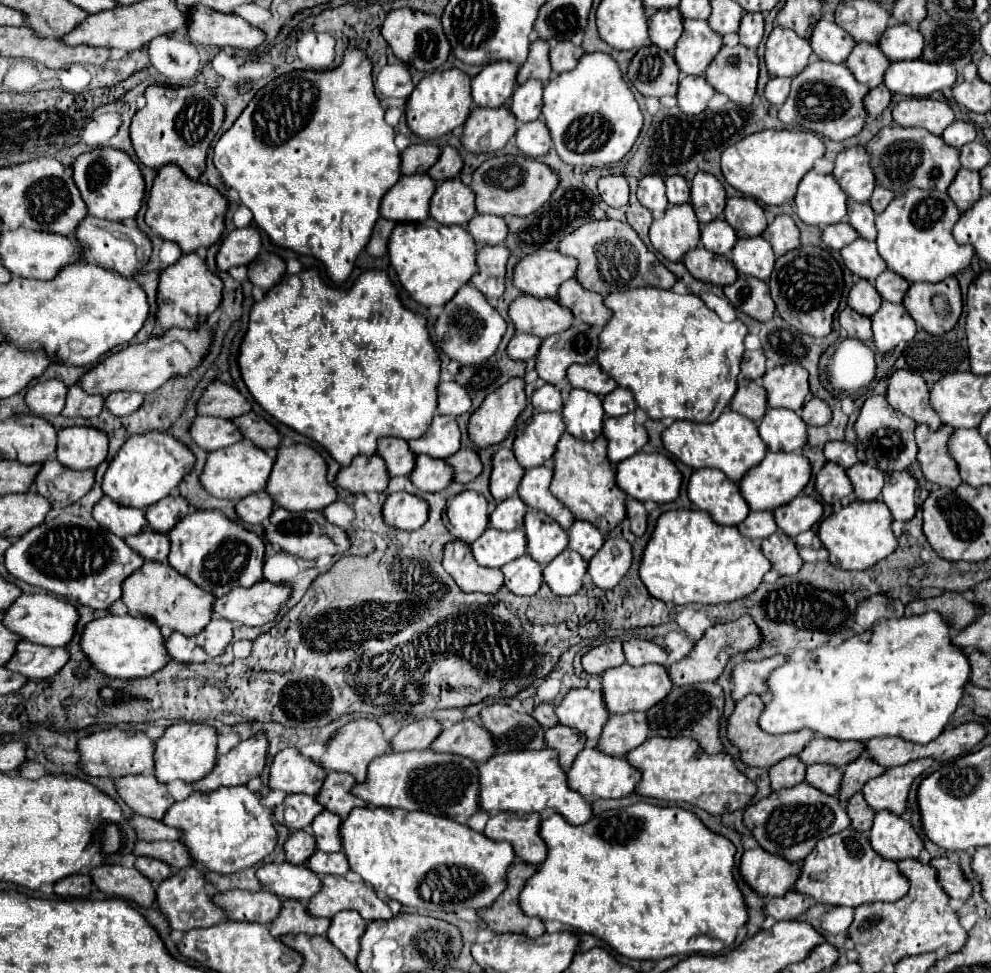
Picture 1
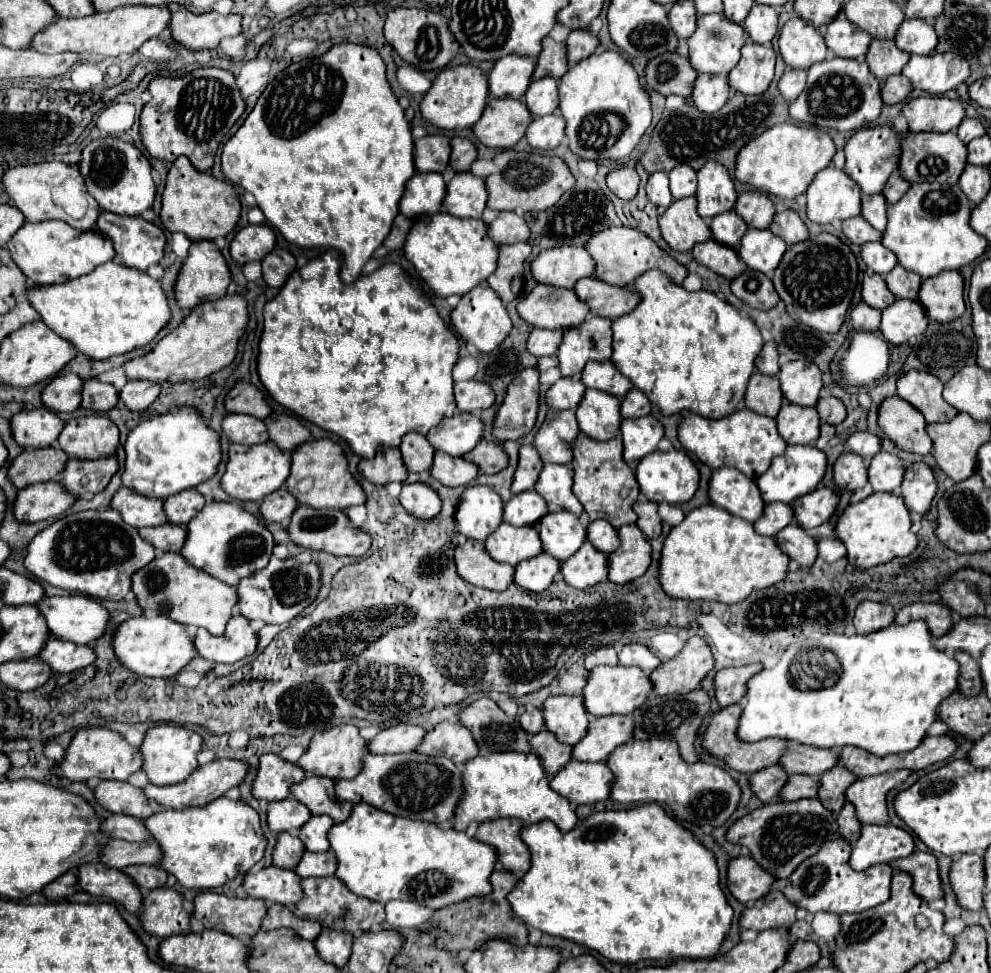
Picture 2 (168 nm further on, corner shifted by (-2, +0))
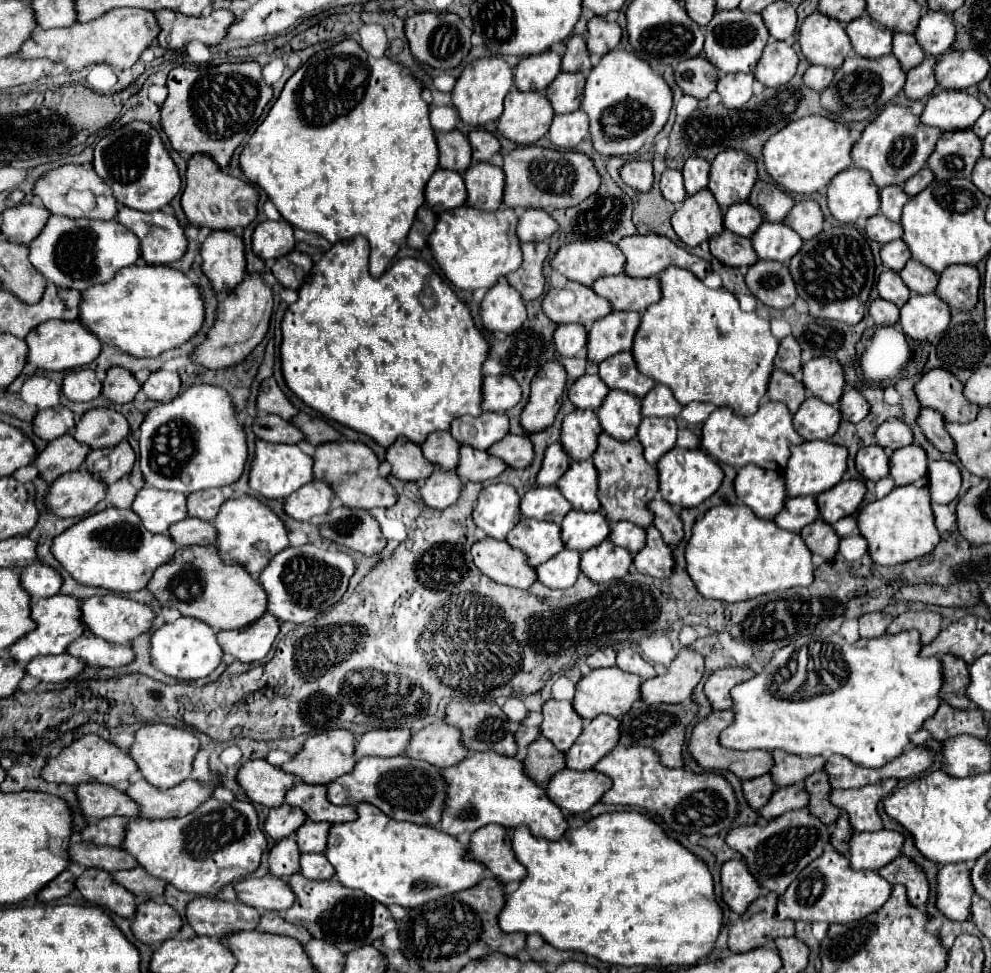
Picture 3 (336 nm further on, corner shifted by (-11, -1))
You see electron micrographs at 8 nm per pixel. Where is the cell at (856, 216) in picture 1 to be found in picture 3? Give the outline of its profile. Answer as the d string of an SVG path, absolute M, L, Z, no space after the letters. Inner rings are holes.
M883 187L879 191L879 199L881 199L881 213L889 219L899 223L901 219L901 209L907 203L907 195L903 193L901 187Z

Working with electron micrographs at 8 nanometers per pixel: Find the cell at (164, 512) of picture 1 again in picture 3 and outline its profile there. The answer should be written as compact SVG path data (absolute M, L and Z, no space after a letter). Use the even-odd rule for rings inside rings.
M205 489L205 491L195 491L187 495L187 511L189 517L197 517L203 521L213 521L221 503L225 501L221 489Z

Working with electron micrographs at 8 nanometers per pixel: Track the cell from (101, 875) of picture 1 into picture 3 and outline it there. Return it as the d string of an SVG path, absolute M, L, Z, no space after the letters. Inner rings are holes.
M87 869L77 881L75 887L81 891L81 895L99 905L99 907L107 907L113 913L133 919L135 917L135 895L127 893L127 889L123 889L123 885L111 881L111 875L103 869Z

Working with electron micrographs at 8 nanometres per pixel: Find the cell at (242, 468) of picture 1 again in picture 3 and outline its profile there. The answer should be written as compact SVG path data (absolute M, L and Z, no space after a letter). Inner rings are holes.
M265 441L255 443L255 457L249 469L249 487L265 499L285 499L301 485L313 481L313 459L305 455L297 445L273 445Z

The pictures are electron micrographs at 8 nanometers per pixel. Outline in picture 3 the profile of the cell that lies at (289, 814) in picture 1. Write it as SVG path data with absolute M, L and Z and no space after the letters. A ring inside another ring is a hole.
M285 803L285 805L269 811L269 817L267 817L263 829L265 829L265 833L269 837L273 837L275 841L279 841L279 839L295 835L295 831L305 821L307 821L307 815L303 813L303 809L295 809L293 805Z

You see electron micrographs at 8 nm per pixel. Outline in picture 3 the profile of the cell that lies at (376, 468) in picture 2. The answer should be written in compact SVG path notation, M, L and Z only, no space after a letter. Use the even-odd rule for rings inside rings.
M397 437L387 449L385 459L391 465L391 475L401 481L423 481L433 471L433 465L423 457L421 447L405 437Z

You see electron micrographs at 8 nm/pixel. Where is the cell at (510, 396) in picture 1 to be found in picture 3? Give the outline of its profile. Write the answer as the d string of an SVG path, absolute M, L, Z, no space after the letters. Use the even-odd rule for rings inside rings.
M549 361L531 381L531 395L521 411L521 427L525 433L547 429L559 411L559 399L565 389L567 373L557 361Z

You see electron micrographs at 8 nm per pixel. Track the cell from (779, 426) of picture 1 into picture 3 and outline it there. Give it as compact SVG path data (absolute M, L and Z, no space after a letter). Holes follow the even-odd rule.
M817 397L805 399L799 411L793 415L793 427L805 441L831 439L839 429L839 423L839 409L819 401Z

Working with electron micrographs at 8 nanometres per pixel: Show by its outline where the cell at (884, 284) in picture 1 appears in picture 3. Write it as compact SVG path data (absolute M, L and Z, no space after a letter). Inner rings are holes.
M913 259L907 261L903 271L899 271L899 277L913 293L921 293L921 295L933 293L935 285L937 285L937 275L929 267L925 267Z

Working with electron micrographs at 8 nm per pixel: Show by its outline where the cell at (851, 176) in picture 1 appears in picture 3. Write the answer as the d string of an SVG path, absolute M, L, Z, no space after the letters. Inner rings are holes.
M887 105L877 119L873 119L865 131L861 133L859 141L851 151L853 167L861 167L871 173L873 183L877 187L887 185L903 185L913 173L925 167L931 151L935 149L935 141L939 139L941 131L935 127L927 127L915 117L909 107Z

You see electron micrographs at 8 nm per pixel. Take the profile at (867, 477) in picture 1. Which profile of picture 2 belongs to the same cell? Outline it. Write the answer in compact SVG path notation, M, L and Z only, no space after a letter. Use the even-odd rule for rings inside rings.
M878 452L870 460L870 484L874 486L874 492L894 492L900 488L904 478L904 462L890 452Z

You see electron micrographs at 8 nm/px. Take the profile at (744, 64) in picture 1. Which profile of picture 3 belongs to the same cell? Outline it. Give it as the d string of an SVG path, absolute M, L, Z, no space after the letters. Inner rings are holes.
M769 41L763 49L763 57L755 67L753 75L765 87L779 87L787 83L797 71L799 57L793 47L785 41Z

